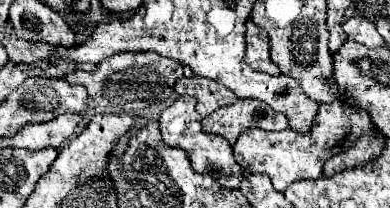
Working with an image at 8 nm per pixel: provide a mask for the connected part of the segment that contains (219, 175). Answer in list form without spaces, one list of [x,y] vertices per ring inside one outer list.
[[[180,97],[178,101],[174,101],[168,109],[164,109],[160,113],[160,133],[162,133],[162,141],[170,147],[180,147],[188,153],[188,159],[192,163],[192,169],[204,175],[212,175],[216,181],[220,181],[220,185],[224,187],[238,187],[242,181],[242,169],[238,167],[234,155],[232,155],[232,147],[228,145],[226,139],[218,137],[218,135],[208,135],[202,131],[200,125],[200,115],[196,111],[196,101],[194,97]]]

